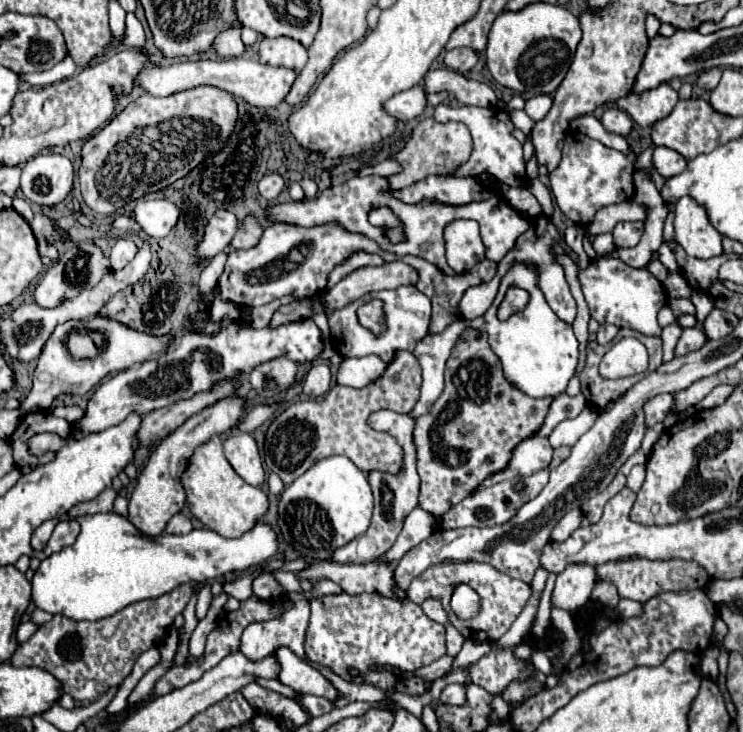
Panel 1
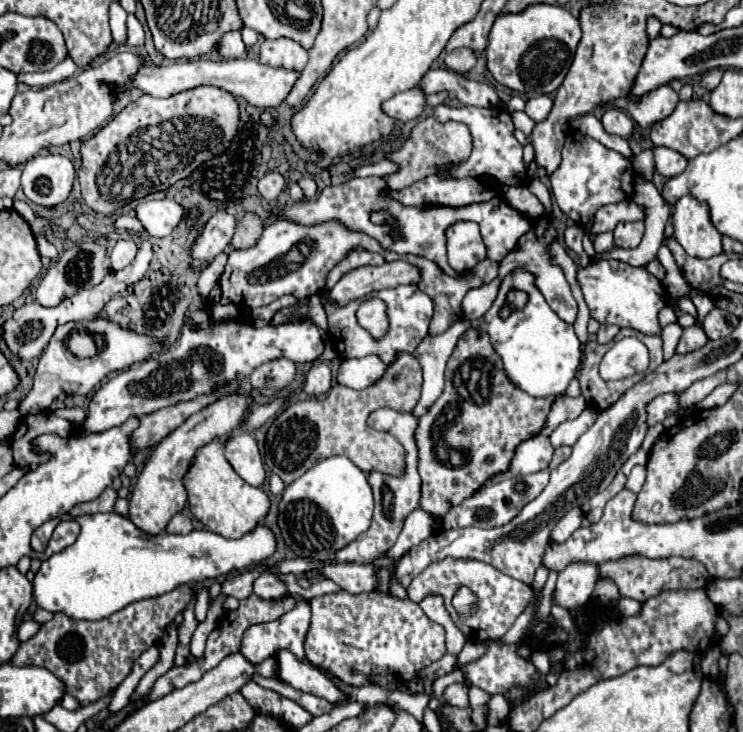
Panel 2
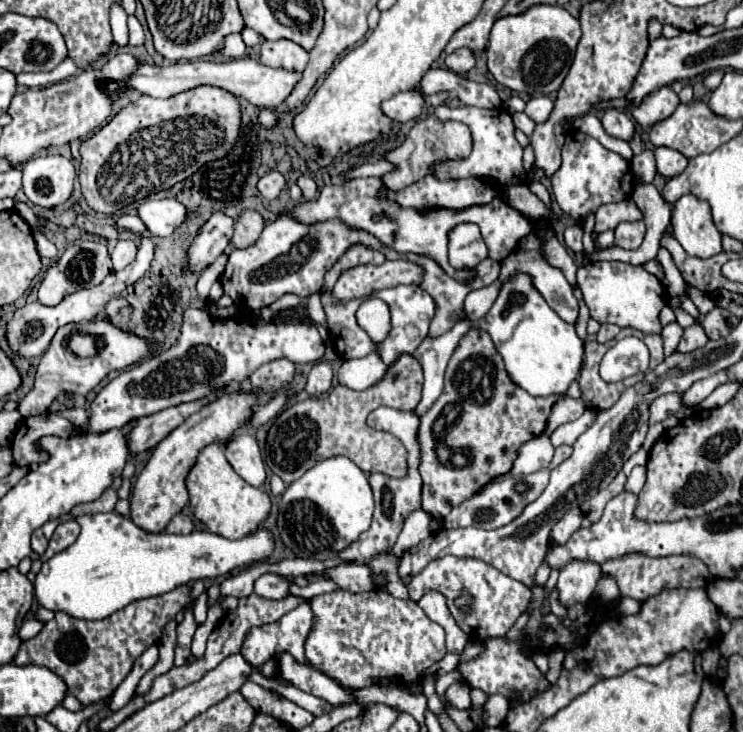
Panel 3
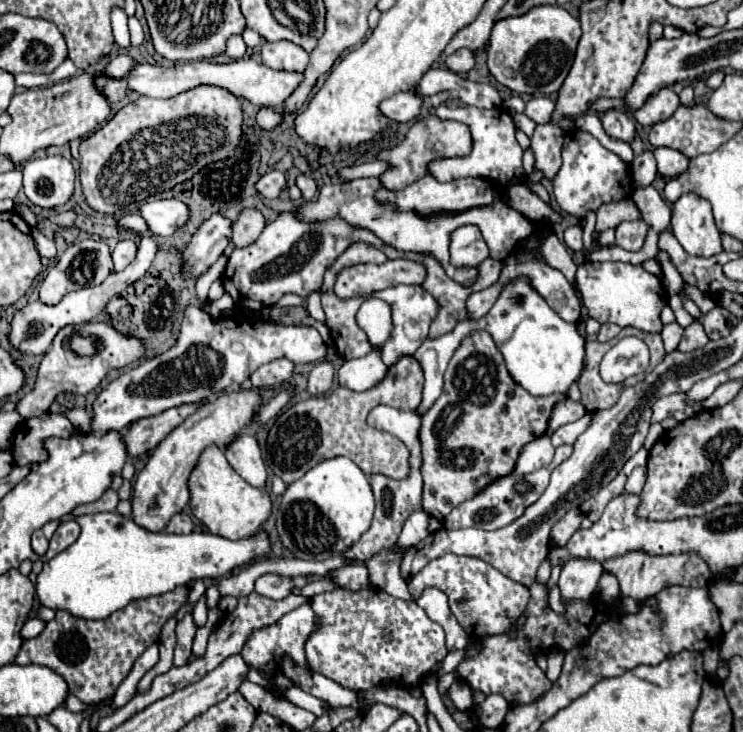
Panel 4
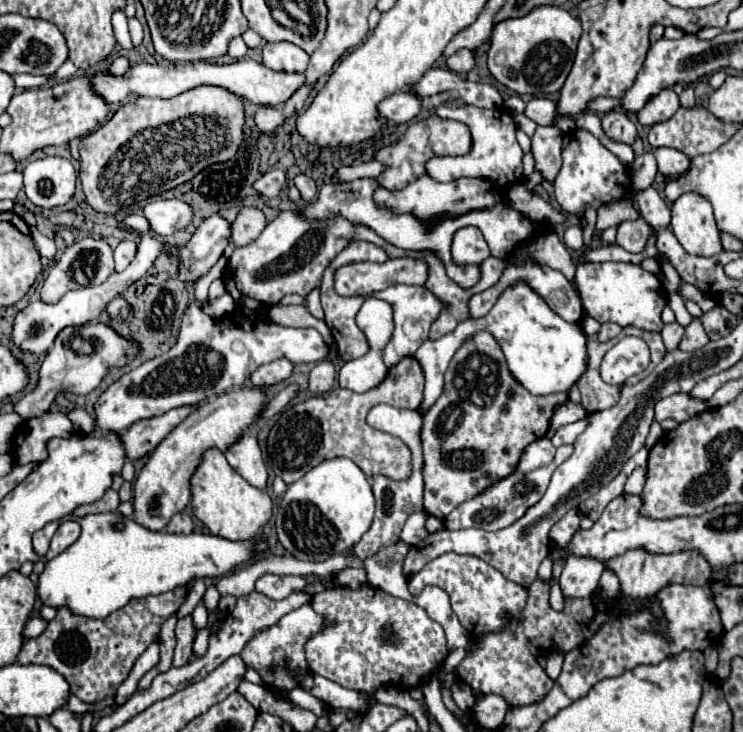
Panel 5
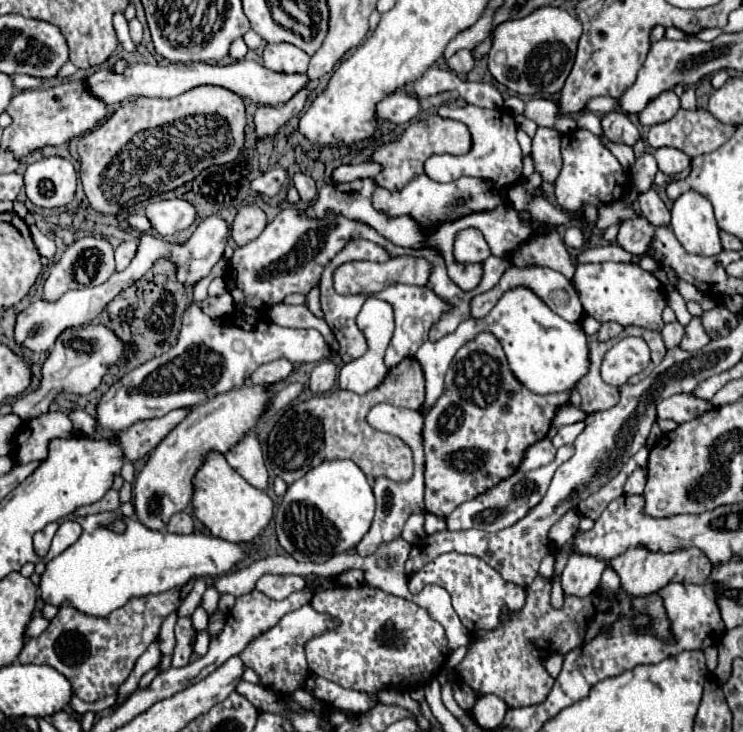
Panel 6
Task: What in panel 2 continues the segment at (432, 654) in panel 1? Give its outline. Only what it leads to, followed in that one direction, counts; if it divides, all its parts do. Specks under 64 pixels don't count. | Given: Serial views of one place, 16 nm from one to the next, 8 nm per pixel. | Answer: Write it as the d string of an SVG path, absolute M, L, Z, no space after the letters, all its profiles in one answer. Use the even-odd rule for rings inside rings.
M346 590L316 596L310 600L312 606L312 624L306 636L306 660L328 672L330 676L342 680L348 686L368 686L370 676L392 674L398 682L406 684L418 678L418 672L428 668L432 662L440 660L446 654L444 646L444 628L432 622L422 608L412 600L398 600L384 592L362 592L350 594Z

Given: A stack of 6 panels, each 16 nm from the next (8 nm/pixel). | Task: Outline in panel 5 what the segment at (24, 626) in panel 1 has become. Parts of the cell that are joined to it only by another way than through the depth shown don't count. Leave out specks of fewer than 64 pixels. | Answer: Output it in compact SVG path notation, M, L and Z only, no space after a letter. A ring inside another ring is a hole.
M34 608L32 618L30 618L30 622L26 624L26 628L24 628L24 636L26 636L26 638L36 638L36 636L40 636L40 632L44 632L46 626L48 626L48 620L44 620L44 618L36 612L36 608Z

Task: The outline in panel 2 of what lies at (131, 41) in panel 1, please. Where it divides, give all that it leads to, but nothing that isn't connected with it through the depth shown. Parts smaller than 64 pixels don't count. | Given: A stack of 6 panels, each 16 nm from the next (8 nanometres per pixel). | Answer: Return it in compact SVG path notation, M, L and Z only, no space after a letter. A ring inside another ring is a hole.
M134 14L128 16L128 46L142 46L144 44L144 30L142 24Z

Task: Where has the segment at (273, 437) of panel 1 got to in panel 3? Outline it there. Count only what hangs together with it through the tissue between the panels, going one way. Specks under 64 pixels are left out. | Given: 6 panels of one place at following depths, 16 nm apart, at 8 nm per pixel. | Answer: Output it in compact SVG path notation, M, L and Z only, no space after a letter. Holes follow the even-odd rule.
M400 356L386 372L386 376L372 388L356 392L344 386L332 388L322 398L308 398L286 408L272 424L266 440L266 466L292 484L304 476L318 462L332 456L350 458L366 476L380 472L392 478L404 478L408 472L408 450L400 440L386 432L378 432L366 424L368 412L378 406L392 406L396 410L414 410L420 402L420 388L424 384L422 368L414 356Z

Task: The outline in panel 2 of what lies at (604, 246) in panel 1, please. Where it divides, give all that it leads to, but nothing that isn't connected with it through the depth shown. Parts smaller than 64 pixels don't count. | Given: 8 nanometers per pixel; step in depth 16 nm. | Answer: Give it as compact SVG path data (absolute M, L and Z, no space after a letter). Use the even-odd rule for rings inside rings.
M604 232L604 234L598 234L596 238L594 238L594 248L598 250L598 252L604 252L604 250L608 250L608 248L612 248L614 246L614 234L612 232Z

